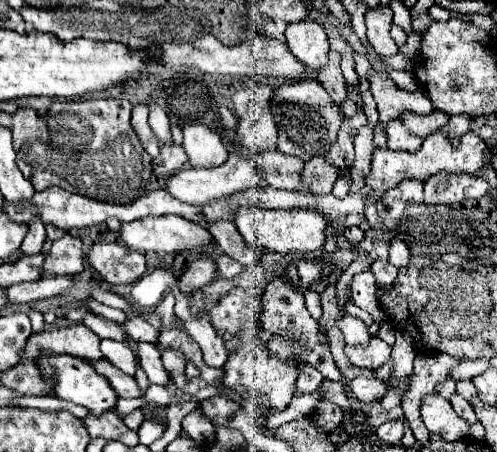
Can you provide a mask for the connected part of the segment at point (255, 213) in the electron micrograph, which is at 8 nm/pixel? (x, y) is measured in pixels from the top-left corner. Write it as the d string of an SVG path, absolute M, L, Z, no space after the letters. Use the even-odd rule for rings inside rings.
M241 207L235 213L235 227L239 229L239 233L253 245L259 247L263 251L275 251L281 255L287 255L291 251L297 253L311 253L311 251L319 251L325 243L325 227L327 227L327 219L317 213L317 211L309 211L309 209L277 209L277 211L267 211L267 209L259 209L259 207Z

